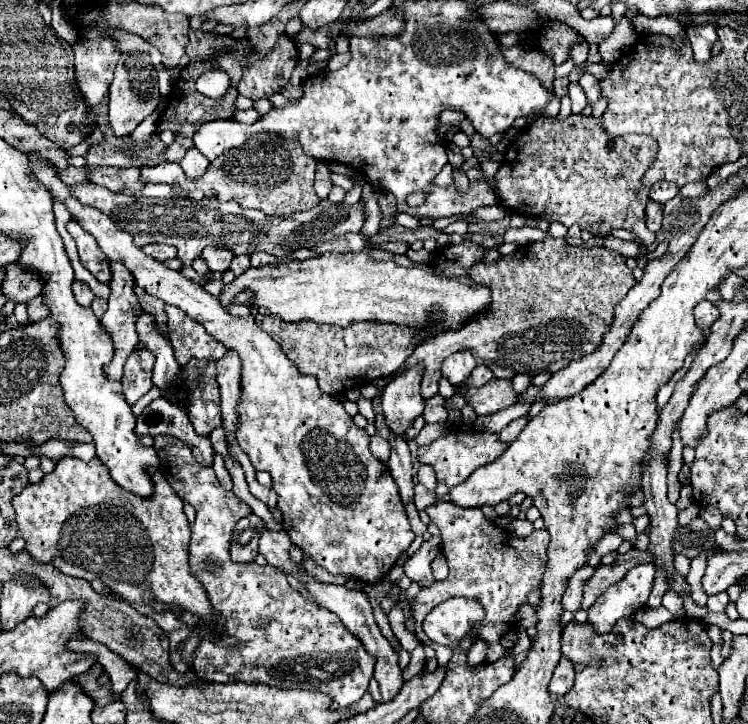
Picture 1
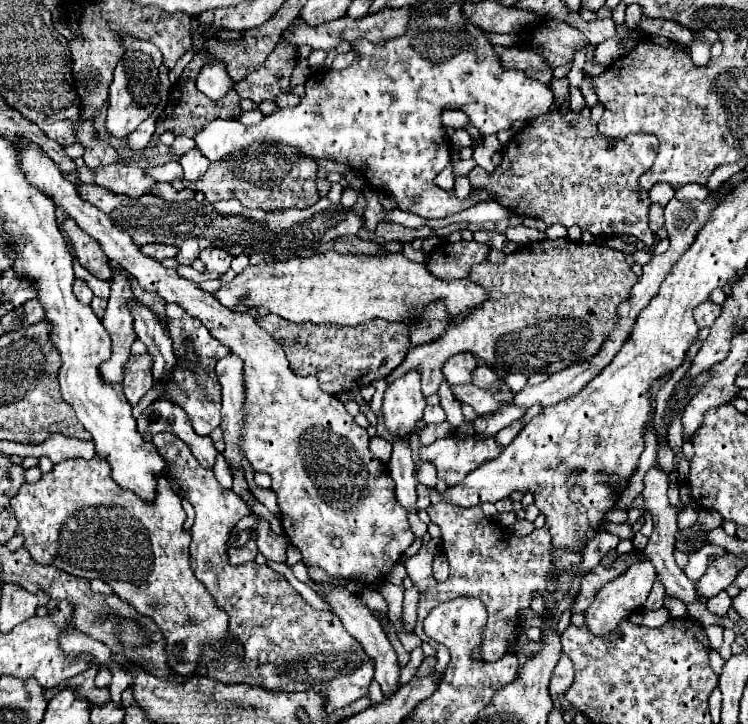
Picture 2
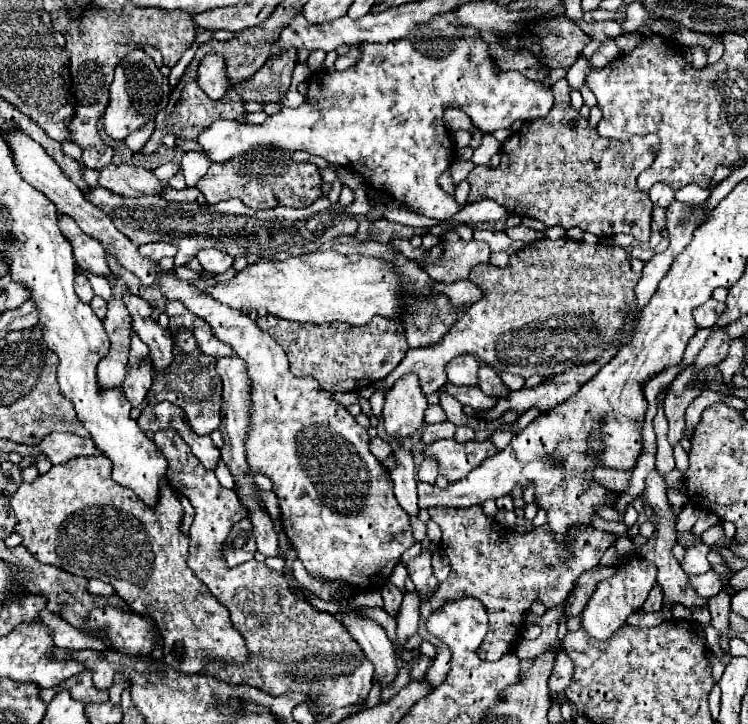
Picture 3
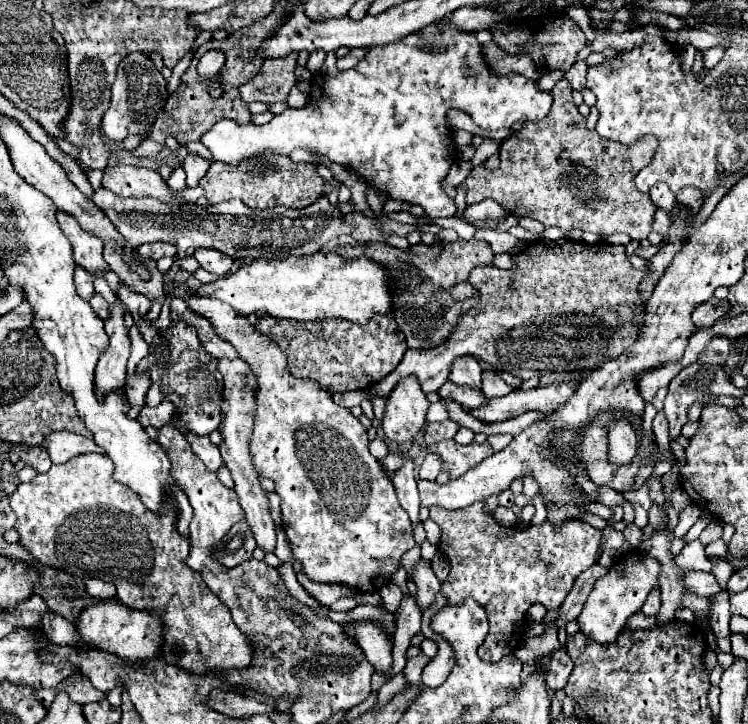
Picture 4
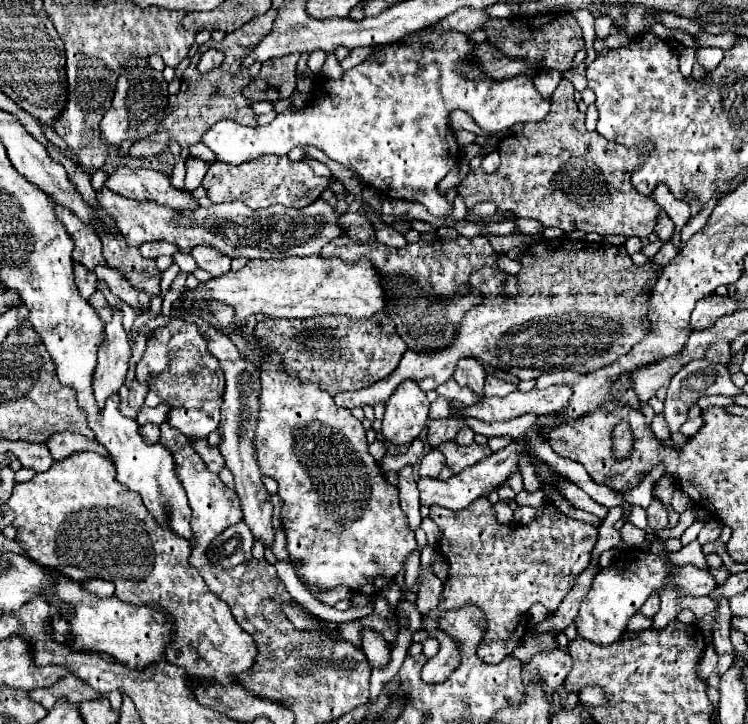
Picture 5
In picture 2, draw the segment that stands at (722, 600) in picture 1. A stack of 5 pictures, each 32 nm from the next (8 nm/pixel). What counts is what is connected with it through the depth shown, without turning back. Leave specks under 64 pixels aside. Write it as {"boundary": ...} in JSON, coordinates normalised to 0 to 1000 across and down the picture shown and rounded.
{"boundary":[[[963,818],[960,823],[947,826],[947,831],[944,831],[947,843],[949,843],[955,851],[960,851],[960,854],[971,854],[971,851],[973,851],[976,834],[979,834],[979,829],[976,829],[976,823],[973,823],[971,818]]]}

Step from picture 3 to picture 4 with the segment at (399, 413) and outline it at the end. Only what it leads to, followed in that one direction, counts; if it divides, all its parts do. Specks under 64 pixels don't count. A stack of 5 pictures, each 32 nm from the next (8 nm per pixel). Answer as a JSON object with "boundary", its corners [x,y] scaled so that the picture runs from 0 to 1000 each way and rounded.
{"boundary":[[[553,519],[535,525],[527,541],[516,550],[511,580],[516,605],[532,613],[553,608],[553,602],[570,588],[572,561],[575,555]]]}

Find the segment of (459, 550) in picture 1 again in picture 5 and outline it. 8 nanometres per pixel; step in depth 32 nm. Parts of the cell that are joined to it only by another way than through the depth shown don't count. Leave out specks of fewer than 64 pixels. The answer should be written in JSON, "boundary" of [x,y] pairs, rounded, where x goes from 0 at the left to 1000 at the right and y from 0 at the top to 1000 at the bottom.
{"boundary":[[[650,685],[634,693],[642,693],[639,702],[631,696],[631,702],[620,707],[604,707],[591,699],[575,702],[575,715],[591,732],[586,757],[602,779],[588,840],[580,840],[564,856],[564,865],[588,887],[588,901],[564,923],[564,939],[575,945],[594,942],[618,912],[612,887],[586,867],[587,852],[596,840],[639,834],[650,856],[650,873],[639,890],[639,909],[650,917],[666,917],[698,887],[711,834],[725,834],[735,845],[746,840],[767,801],[786,785],[799,743],[799,732],[783,721],[759,713],[738,718],[741,696],[733,693],[725,699],[725,713],[709,724],[668,724],[660,696]]]}

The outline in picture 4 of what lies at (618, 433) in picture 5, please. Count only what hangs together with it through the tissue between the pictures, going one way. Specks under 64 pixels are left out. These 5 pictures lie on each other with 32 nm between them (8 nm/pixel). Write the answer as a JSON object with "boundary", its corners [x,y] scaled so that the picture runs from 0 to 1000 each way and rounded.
{"boundary":[[[829,577],[826,583],[816,586],[813,591],[813,610],[816,610],[816,627],[813,635],[821,641],[840,641],[845,638],[848,627],[850,627],[850,597],[842,586],[842,580]]]}

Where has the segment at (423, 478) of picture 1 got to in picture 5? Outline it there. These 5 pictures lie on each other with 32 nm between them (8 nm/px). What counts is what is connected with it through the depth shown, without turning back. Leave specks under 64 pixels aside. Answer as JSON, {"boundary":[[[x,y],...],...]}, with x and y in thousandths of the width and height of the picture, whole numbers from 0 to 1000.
{"boundary":[[[578,619],[572,627],[567,627],[561,644],[559,644],[559,657],[586,657],[588,649],[594,646],[594,630],[588,630],[588,622]]]}

